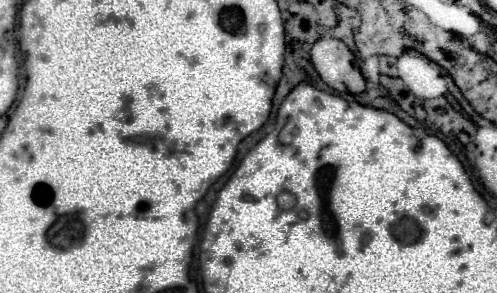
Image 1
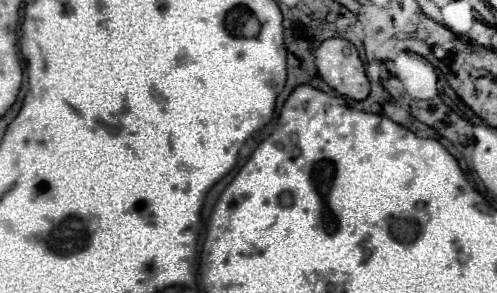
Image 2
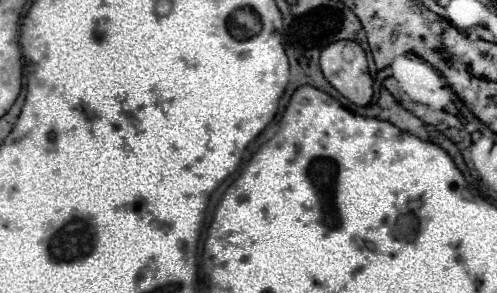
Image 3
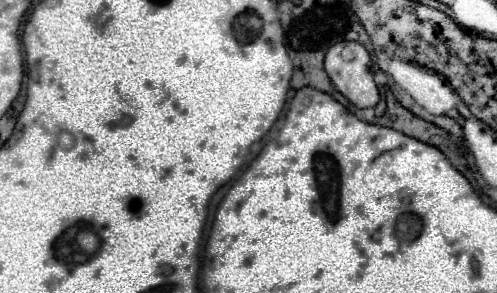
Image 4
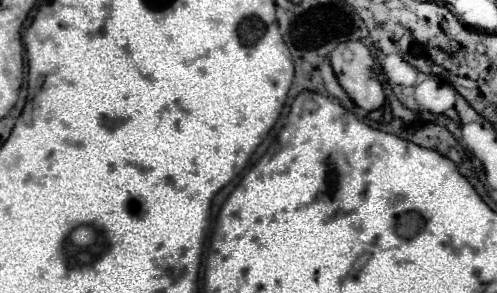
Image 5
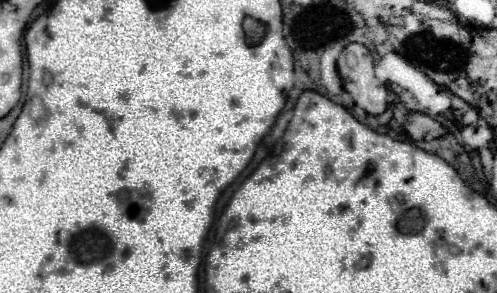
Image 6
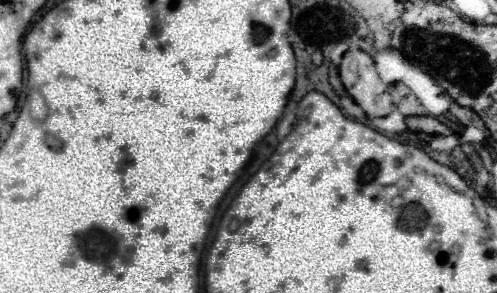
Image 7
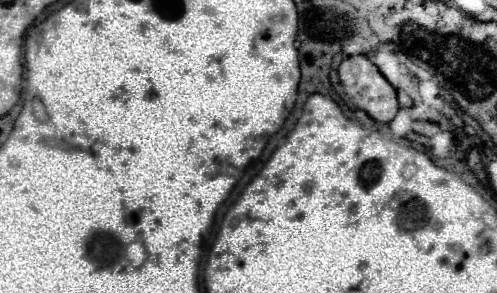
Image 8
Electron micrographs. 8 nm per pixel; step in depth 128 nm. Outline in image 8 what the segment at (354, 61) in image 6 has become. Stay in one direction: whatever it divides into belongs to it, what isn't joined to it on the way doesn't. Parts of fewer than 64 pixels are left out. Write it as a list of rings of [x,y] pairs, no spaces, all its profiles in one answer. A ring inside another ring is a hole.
[[[348,56],[342,60],[340,82],[350,102],[364,110],[376,122],[390,122],[398,112],[396,90],[366,56]]]

